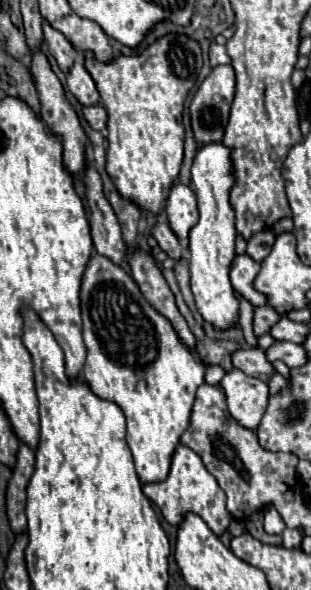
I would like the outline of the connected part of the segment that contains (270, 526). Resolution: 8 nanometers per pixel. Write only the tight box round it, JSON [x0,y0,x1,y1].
[265,506,285,534]

